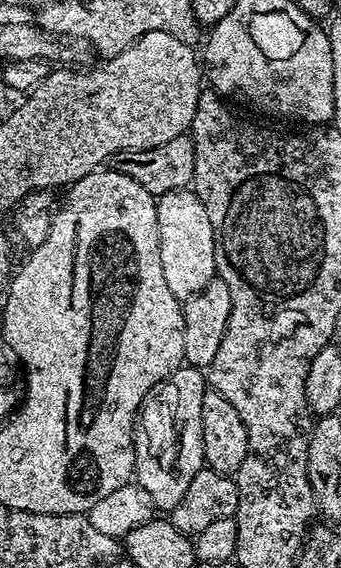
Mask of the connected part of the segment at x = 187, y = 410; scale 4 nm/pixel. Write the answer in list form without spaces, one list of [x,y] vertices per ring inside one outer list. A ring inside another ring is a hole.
[[[183,365],[171,373],[167,379],[160,381],[148,392],[138,410],[134,424],[134,479],[137,486],[159,512],[169,513],[173,507],[180,505],[192,477],[204,467],[204,445],[202,444],[202,422],[200,405],[208,389],[208,379],[197,367]]]

